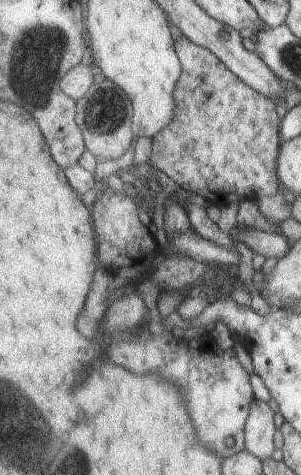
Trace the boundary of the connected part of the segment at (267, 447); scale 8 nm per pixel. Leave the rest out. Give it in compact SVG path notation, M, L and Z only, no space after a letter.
M255 399L253 403L252 417L247 423L248 449L262 459L274 459L274 451L278 451L274 439L282 435L282 423L278 423L278 411L274 411L269 402L260 399Z

